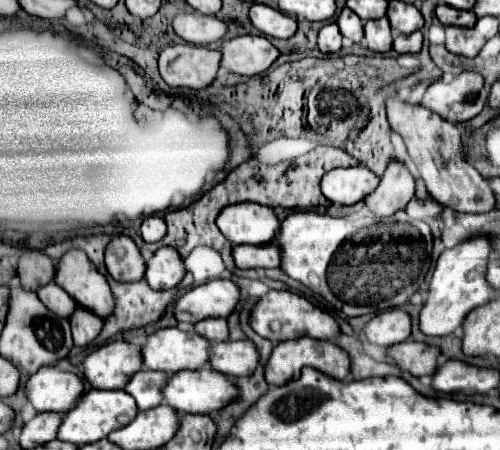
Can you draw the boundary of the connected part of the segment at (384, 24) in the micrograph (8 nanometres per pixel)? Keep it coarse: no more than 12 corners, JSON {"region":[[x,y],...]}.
{"region":[[387,17],[367,21],[365,45],[377,53],[391,51]]}

